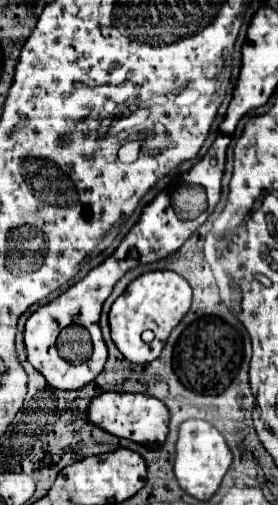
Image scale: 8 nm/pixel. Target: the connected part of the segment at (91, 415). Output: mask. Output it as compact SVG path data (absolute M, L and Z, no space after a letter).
M107 391L107 393L93 397L93 401L89 403L89 409L87 409L87 419L95 427L101 427L115 437L125 437L125 439L131 439L131 441L143 443L143 445L157 445L157 443L161 445L167 437L169 411L159 399L155 399L151 395Z

